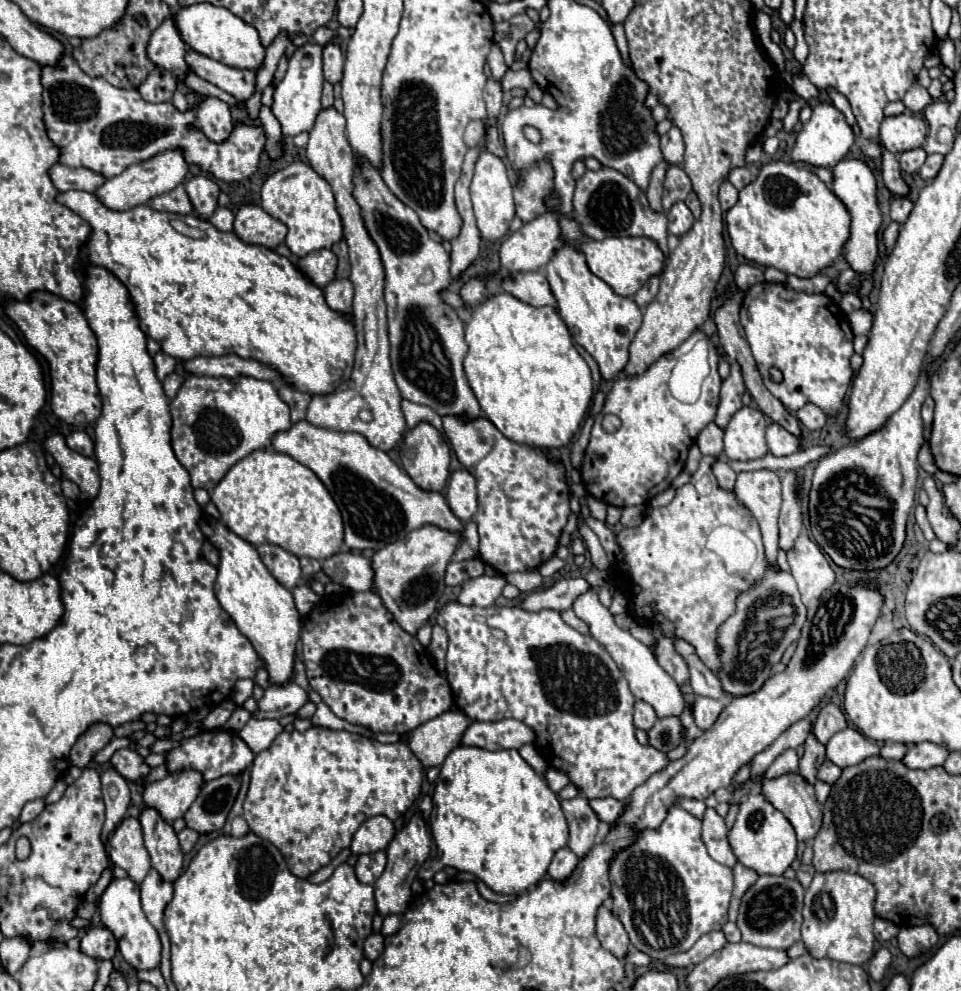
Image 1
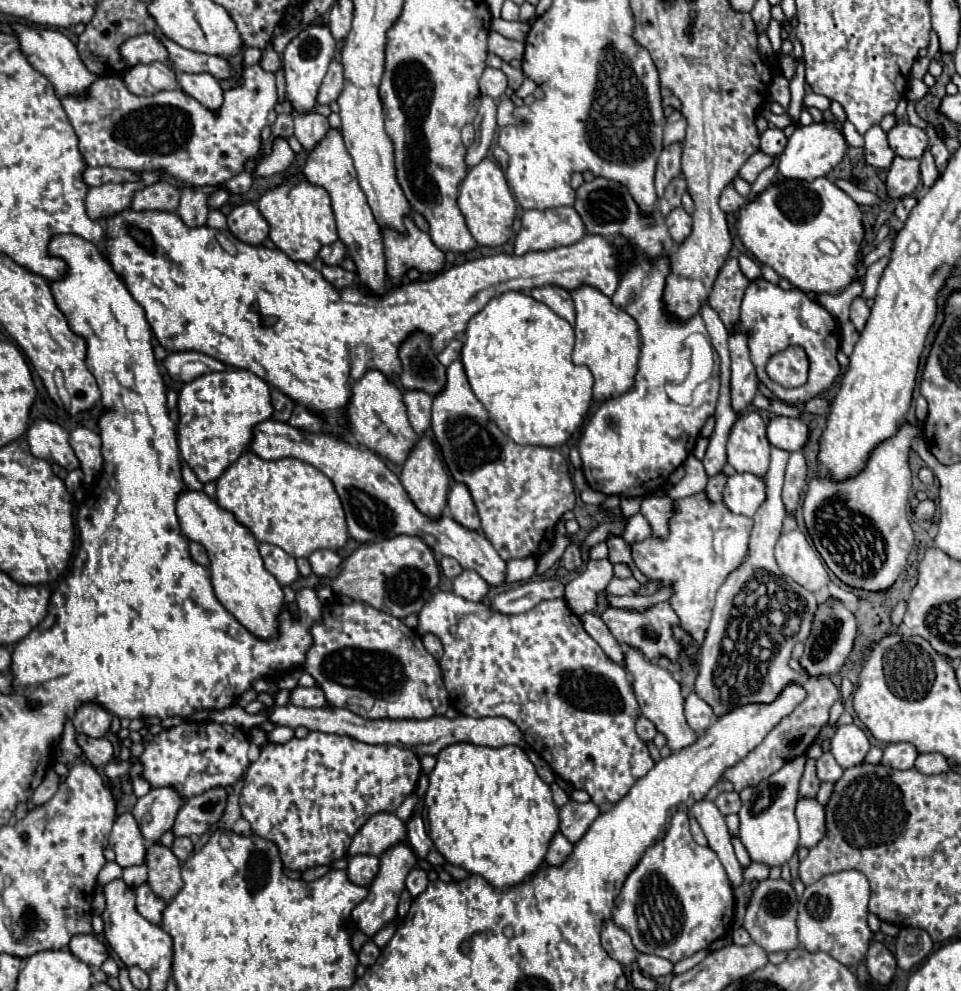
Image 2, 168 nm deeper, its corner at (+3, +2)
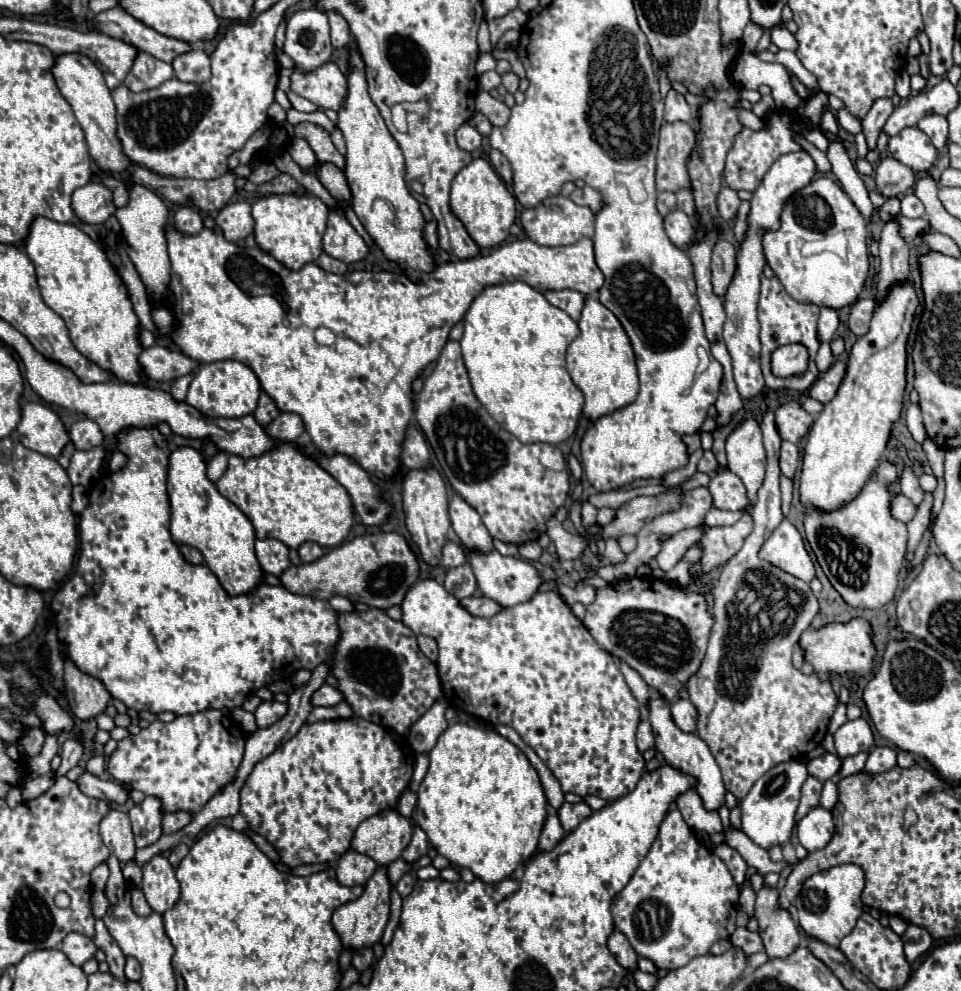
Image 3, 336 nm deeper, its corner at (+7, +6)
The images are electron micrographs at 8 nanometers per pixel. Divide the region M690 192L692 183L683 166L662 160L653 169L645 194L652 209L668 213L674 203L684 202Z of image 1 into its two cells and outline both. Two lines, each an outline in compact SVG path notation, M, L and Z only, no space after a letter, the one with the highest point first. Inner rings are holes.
M662 160L656 165L652 171L648 190L645 191L649 204L655 211L663 212L661 199L663 196L665 175L670 164L668 161Z
M670 164L665 175L664 189L661 203L663 212L668 213L674 203L684 202L686 197L693 192L690 177L679 164Z

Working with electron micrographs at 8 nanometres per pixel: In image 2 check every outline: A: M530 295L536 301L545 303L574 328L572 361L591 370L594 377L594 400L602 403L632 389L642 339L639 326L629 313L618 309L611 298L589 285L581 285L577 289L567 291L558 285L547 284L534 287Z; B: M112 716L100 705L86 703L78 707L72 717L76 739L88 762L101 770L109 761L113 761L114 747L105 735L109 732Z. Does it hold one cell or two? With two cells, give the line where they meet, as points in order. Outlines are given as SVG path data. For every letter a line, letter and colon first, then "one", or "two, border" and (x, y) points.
A: two, border (570, 291), (569, 295), (575, 313), (573, 327)
B: two, border (76, 734), (82, 733), (93, 738), (104, 738)

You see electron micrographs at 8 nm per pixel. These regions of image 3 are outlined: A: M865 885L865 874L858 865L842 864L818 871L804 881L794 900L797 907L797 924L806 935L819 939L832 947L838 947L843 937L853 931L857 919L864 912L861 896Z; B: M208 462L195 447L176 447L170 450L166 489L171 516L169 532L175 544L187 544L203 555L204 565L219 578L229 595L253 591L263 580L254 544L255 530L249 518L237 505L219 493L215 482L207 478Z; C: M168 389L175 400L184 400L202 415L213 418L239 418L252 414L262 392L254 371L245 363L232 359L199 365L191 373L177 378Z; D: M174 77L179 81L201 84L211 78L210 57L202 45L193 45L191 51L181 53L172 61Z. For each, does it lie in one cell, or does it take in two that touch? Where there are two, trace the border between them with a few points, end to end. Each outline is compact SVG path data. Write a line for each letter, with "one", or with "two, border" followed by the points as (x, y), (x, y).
A: one
B: one
C: two, border (196, 370), (190, 380), (184, 400)
D: one

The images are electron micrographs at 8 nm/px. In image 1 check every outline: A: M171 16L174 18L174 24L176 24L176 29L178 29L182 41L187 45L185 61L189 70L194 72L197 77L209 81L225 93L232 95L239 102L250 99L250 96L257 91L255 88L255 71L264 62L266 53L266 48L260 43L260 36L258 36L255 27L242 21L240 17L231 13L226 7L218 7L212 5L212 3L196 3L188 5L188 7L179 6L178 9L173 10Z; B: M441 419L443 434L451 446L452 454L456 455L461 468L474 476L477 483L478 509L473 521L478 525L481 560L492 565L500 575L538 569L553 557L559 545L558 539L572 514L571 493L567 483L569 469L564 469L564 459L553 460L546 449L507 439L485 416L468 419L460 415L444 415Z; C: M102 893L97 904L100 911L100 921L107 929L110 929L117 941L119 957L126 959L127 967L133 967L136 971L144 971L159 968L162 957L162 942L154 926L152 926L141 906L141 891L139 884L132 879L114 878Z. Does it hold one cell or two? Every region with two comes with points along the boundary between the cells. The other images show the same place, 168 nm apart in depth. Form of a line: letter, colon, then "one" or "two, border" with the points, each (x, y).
A: two, border (188, 49), (195, 50), (237, 68), (250, 68), (254, 72)
B: one
C: one

